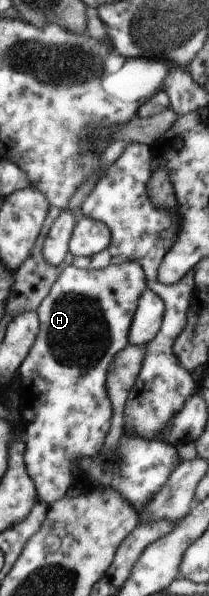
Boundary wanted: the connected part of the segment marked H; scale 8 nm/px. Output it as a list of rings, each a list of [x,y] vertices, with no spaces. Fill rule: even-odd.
[[[138,262],[104,269],[64,267],[35,309],[39,328],[25,360],[18,366],[17,411],[24,436],[23,464],[44,503],[60,499],[72,483],[76,461],[102,449],[110,425],[105,377],[114,354],[127,345],[137,299],[147,288]]]

